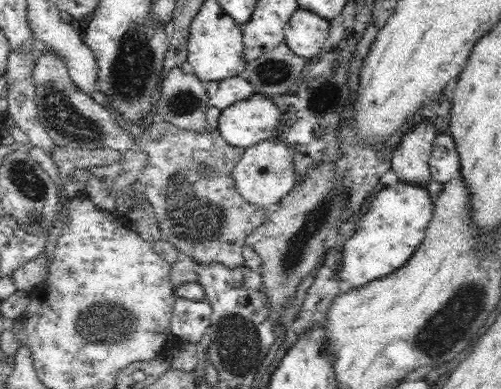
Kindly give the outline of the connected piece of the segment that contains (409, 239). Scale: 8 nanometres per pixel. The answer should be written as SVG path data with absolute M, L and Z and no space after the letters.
M399 179L391 188L383 188L363 216L357 234L345 242L340 277L345 288L360 287L401 268L423 240L427 222L433 216L433 200L427 188Z

